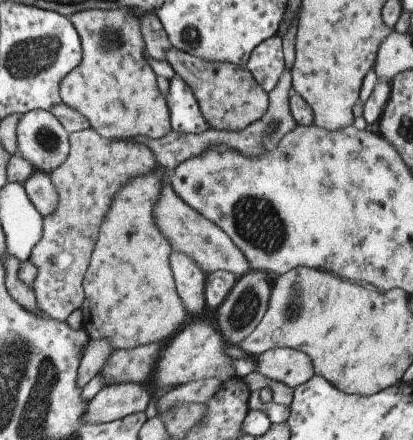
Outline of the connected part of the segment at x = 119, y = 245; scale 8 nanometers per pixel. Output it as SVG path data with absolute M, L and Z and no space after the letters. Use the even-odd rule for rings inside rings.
M165 169L129 180L113 199L83 279L82 327L90 340L107 340L114 350L159 343L189 320L169 264L172 246L154 221L153 207L163 190Z

